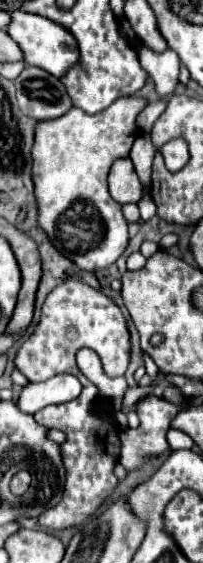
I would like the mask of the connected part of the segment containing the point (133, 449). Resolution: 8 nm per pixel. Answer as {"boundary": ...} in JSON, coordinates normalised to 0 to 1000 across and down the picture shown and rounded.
{"boundary":[[[734,702],[714,705],[704,712],[685,712],[675,719],[645,719],[640,723],[601,721],[596,730],[616,735],[650,730],[665,723],[675,737],[685,737],[690,755],[675,762],[616,762],[596,769],[596,815],[586,822],[626,833],[626,837],[675,837],[695,833],[724,819],[754,819],[764,812],[783,812],[793,805],[813,805],[833,798],[833,787],[813,780],[833,758],[842,758],[842,748],[852,741],[882,734],[882,723],[803,712],[793,705],[773,702]]]}

